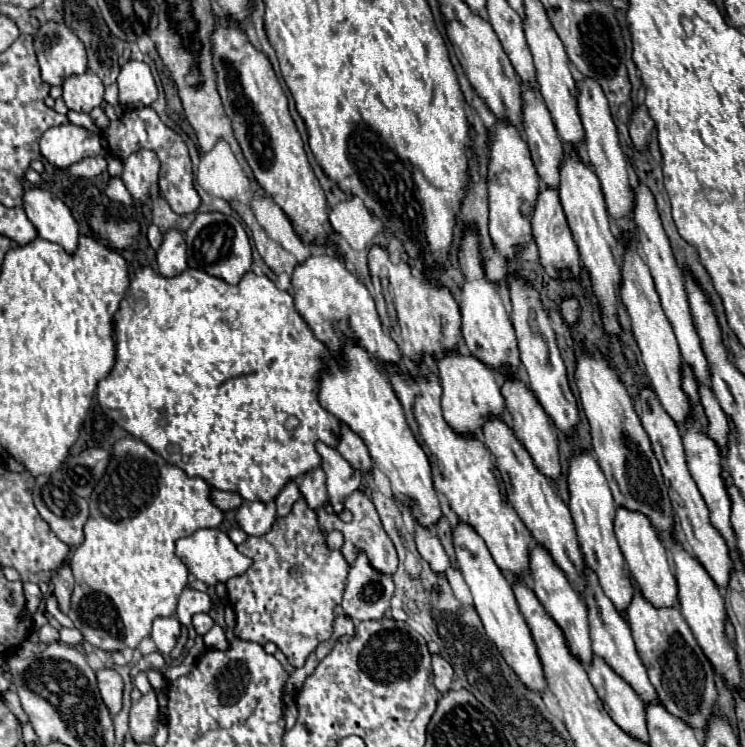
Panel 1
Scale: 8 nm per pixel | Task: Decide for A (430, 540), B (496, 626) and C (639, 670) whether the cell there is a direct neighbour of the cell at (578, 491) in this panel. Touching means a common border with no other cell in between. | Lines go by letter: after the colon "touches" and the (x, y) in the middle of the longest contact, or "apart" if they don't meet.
A: apart
B: apart
C: touches (605, 594)

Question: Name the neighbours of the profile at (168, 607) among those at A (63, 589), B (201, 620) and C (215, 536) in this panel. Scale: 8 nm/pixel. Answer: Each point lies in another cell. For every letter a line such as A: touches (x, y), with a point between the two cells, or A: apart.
A: touches (73, 585)
B: apart
C: touches (186, 536)

